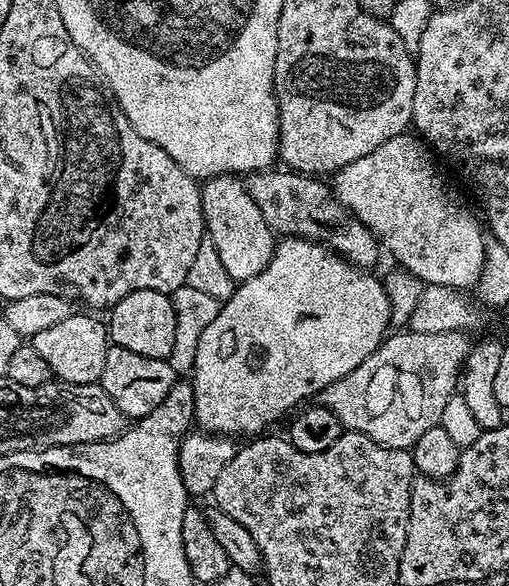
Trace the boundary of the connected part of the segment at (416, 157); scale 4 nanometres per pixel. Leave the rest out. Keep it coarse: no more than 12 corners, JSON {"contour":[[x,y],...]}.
{"contour":[[417,135],[332,191],[423,285],[478,281],[479,217]]}

